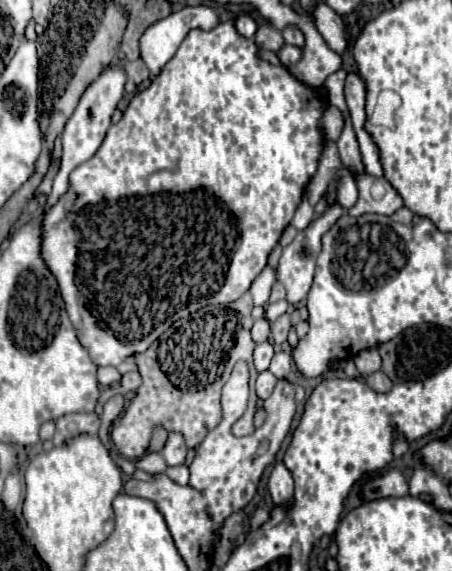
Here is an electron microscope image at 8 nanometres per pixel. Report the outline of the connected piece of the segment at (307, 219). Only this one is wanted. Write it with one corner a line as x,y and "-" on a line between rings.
304,198
302,202
300,202
300,206
296,208
296,214
294,214
294,218
292,218
292,226
294,228
298,228
298,230
304,230
308,224
312,222
312,206
308,204
308,200

